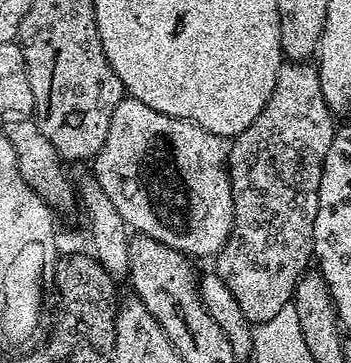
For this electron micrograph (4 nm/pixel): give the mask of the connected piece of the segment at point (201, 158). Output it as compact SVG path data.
M129 96L123 97L120 104L112 112L112 120L108 124L108 136L100 148L98 157L93 159L92 169L94 175L98 177L100 188L108 192L108 200L116 204L116 212L125 220L127 227L131 231L147 238L155 238L156 241L164 246L169 246L172 250L180 250L187 256L194 254L209 254L214 256L224 248L224 244L230 239L230 233L234 227L234 197L230 187L230 171L228 169L228 142L227 139L210 134L204 128L200 128L195 122L185 122L183 118L169 118L164 116L164 112L156 112L156 108L148 108L140 100Z

